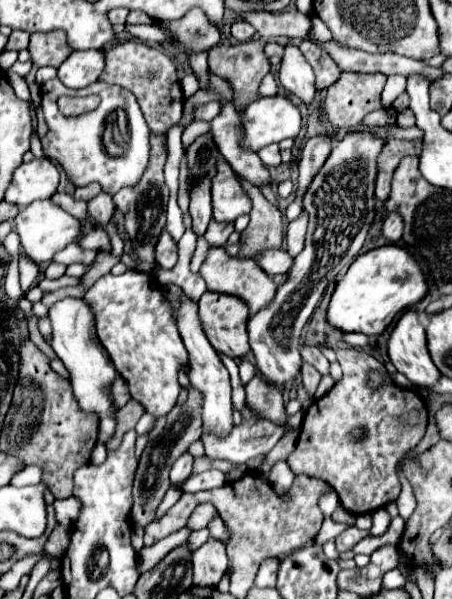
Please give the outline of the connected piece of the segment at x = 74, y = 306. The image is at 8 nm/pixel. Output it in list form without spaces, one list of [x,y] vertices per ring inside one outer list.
[[[65,298],[49,308],[49,320],[53,326],[51,346],[53,346],[55,354],[63,360],[65,368],[69,370],[73,396],[83,412],[95,414],[99,418],[99,442],[105,444],[107,440],[113,438],[115,428],[117,428],[115,414],[119,408],[111,400],[111,384],[115,378],[119,378],[119,374],[117,374],[115,366],[111,364],[107,350],[101,346],[101,342],[95,334],[91,308],[85,306],[85,302],[79,298]]]

